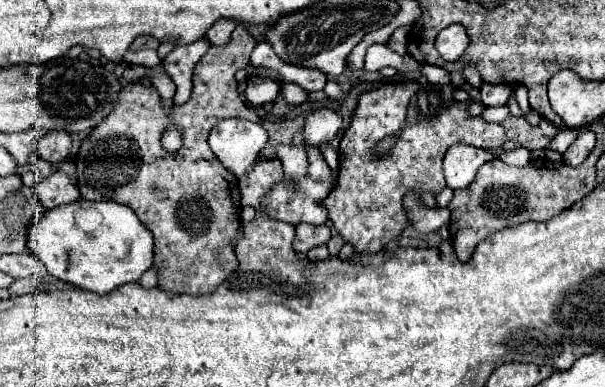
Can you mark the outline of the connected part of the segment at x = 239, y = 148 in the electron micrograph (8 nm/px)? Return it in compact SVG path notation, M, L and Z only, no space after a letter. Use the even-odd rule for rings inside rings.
M222 119L208 137L210 149L220 163L236 177L246 173L268 143L268 133L260 123L246 119Z

